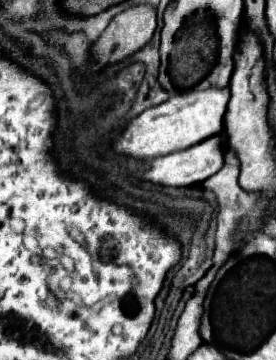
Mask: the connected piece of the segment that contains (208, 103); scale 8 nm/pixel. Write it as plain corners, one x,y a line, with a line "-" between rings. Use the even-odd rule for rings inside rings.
192,90
186,94
170,96
166,102
144,110
132,118
122,134
114,140
112,152
136,160
150,160
174,150
186,150
210,136
216,136
224,128
224,114
230,100
230,90

